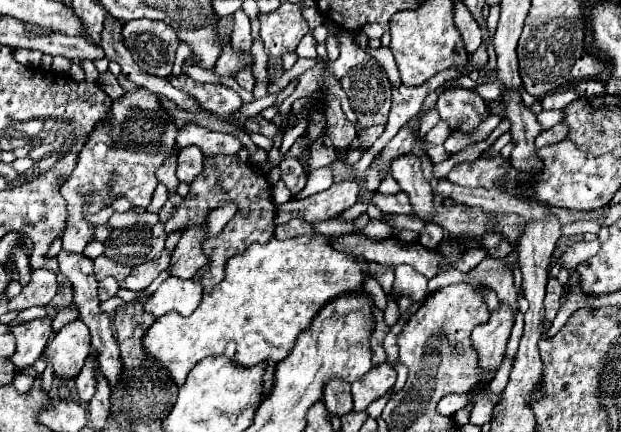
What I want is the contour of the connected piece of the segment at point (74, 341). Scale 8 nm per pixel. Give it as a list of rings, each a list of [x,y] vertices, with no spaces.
[[[76,319],[64,325],[46,345],[44,353],[50,357],[58,377],[74,379],[90,355],[90,331],[86,331],[86,323]]]

